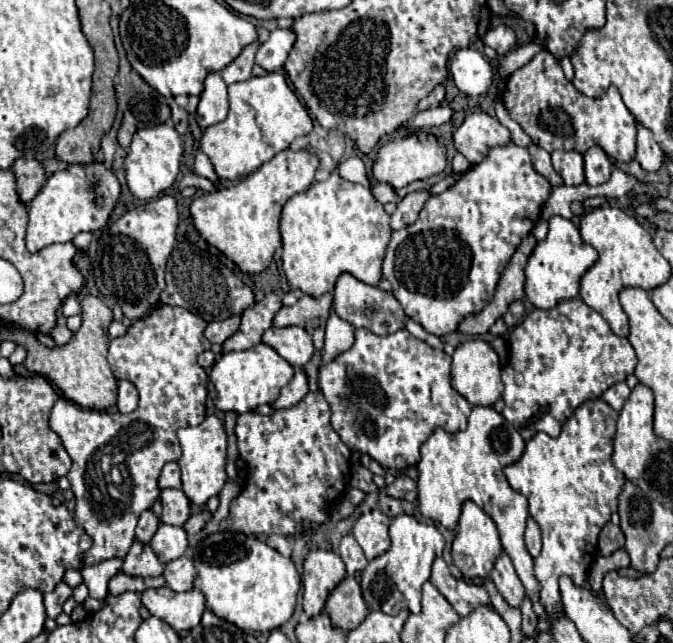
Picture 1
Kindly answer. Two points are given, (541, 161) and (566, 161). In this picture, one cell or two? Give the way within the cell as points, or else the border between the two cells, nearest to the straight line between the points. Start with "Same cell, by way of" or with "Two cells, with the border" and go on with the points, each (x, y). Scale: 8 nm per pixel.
Two cells, with the border (550, 153), (553, 168), (555, 169), (555, 172), (557, 172), (557, 174), (560, 174), (561, 178), (563, 178), (564, 185)

